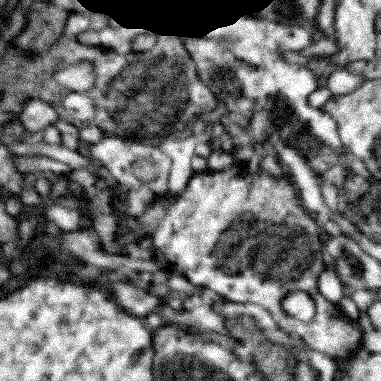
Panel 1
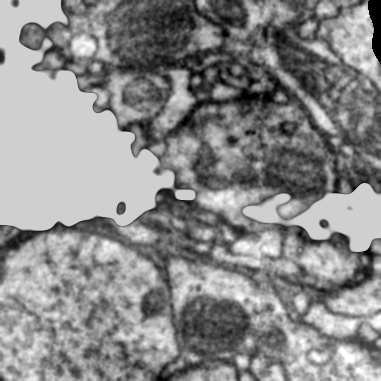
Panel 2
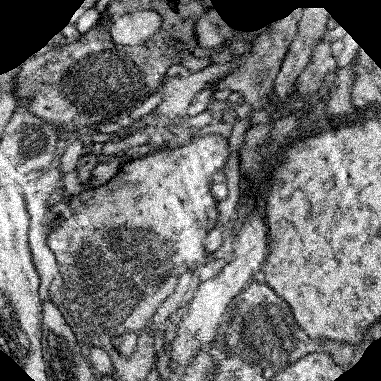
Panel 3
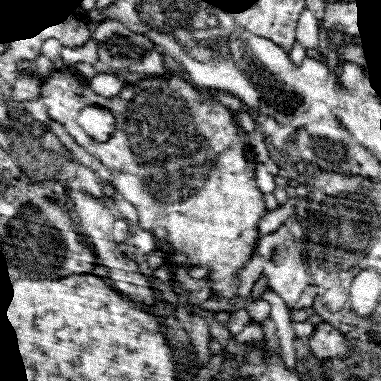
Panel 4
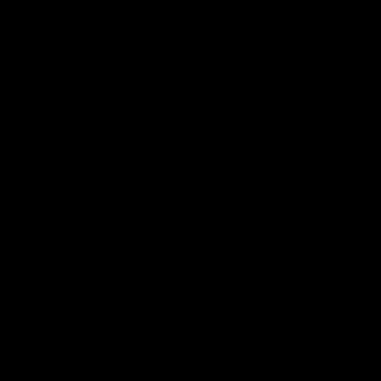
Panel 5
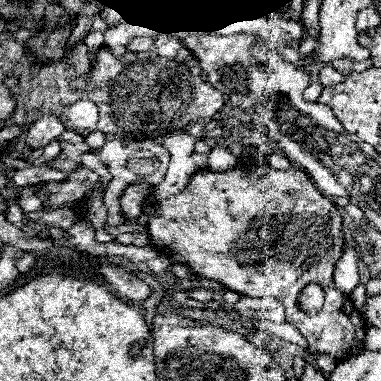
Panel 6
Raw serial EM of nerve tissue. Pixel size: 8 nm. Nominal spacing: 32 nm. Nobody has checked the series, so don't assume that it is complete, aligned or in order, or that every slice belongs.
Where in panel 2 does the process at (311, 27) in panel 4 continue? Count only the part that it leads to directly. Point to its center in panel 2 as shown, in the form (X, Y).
(324, 9)

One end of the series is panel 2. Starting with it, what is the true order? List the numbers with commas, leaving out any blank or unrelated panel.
2, 6, 1, 4, 3

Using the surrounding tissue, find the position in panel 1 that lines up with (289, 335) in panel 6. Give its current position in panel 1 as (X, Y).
(279, 340)

